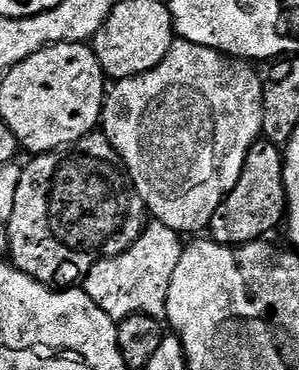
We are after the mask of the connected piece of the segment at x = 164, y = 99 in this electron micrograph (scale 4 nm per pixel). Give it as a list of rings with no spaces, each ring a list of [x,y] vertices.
[[[180,38],[174,39],[171,50],[167,50],[167,54],[163,58],[163,62],[159,62],[159,66],[155,66],[151,70],[147,70],[141,76],[132,76],[126,80],[116,81],[108,89],[107,95],[105,97],[105,107],[101,110],[101,124],[103,125],[103,131],[105,133],[106,140],[111,142],[111,146],[114,150],[121,155],[121,163],[124,164],[126,172],[129,173],[129,179],[133,181],[133,188],[141,196],[141,201],[144,202],[148,215],[154,220],[163,222],[167,226],[171,226],[171,230],[180,232],[182,234],[188,234],[188,232],[197,232],[193,234],[201,234],[208,229],[211,218],[215,218],[215,210],[219,210],[219,206],[223,202],[223,198],[231,190],[235,190],[235,182],[239,182],[239,174],[243,170],[243,162],[247,158],[247,154],[251,150],[251,146],[256,142],[256,140],[261,136],[261,119],[263,118],[263,80],[257,77],[257,72],[252,63],[246,62],[241,58],[234,58],[231,56],[226,56],[223,52],[216,52],[213,48],[208,48],[207,46],[199,46],[198,44],[192,44],[186,40]]]

